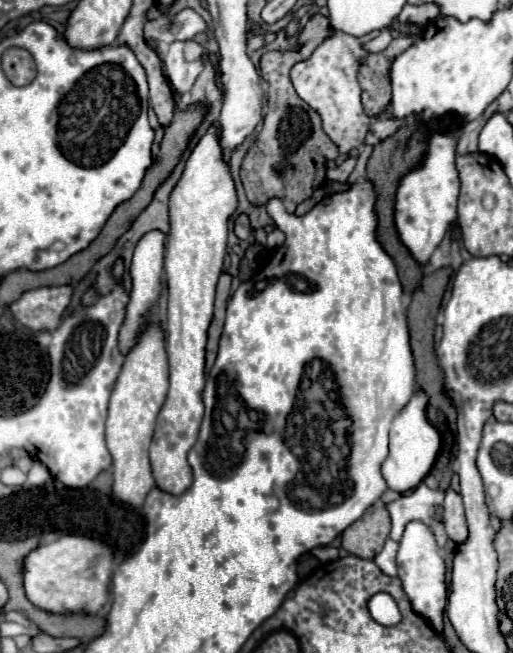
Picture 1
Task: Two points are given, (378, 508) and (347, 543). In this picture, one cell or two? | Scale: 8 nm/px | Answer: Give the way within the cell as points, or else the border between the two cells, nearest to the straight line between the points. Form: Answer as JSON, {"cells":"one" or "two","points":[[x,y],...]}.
{"cells":"one","points":[[366,524]]}

